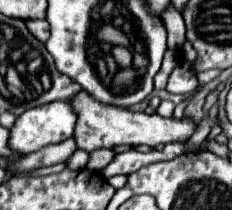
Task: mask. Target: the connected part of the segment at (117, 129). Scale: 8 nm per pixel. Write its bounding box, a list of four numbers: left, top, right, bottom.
[70,91,196,151]

